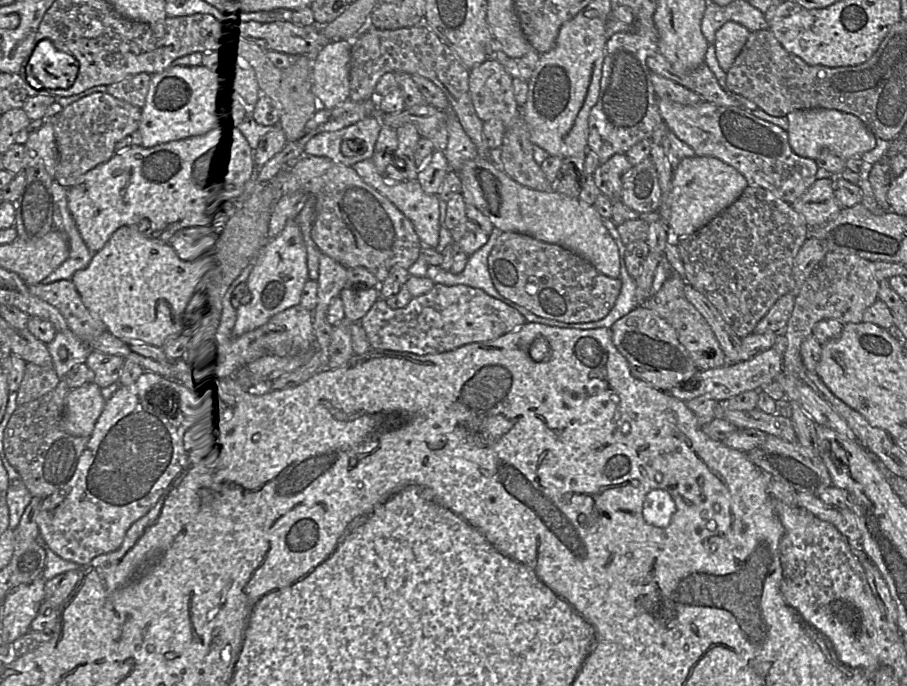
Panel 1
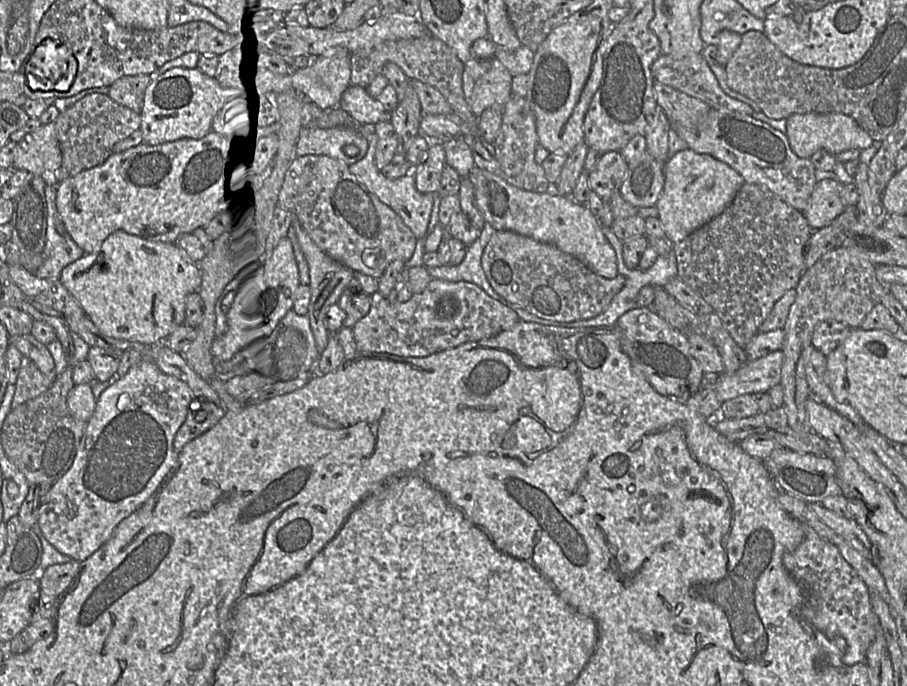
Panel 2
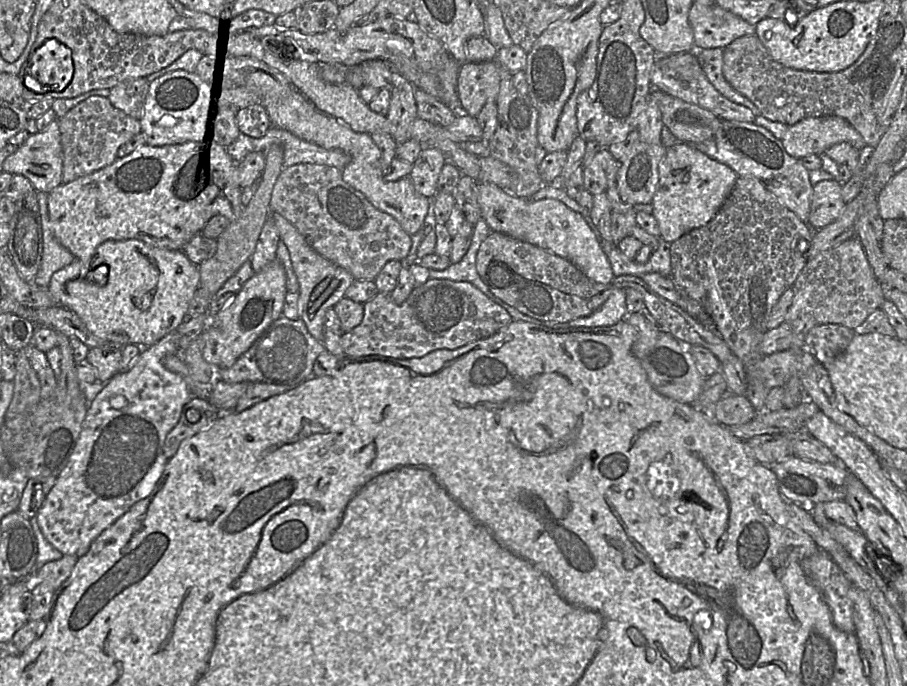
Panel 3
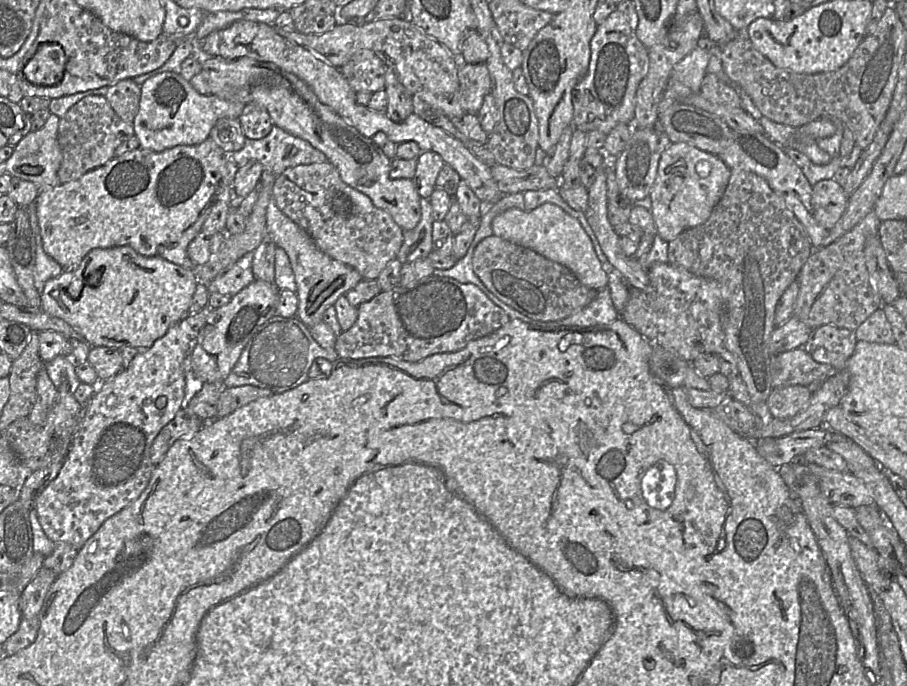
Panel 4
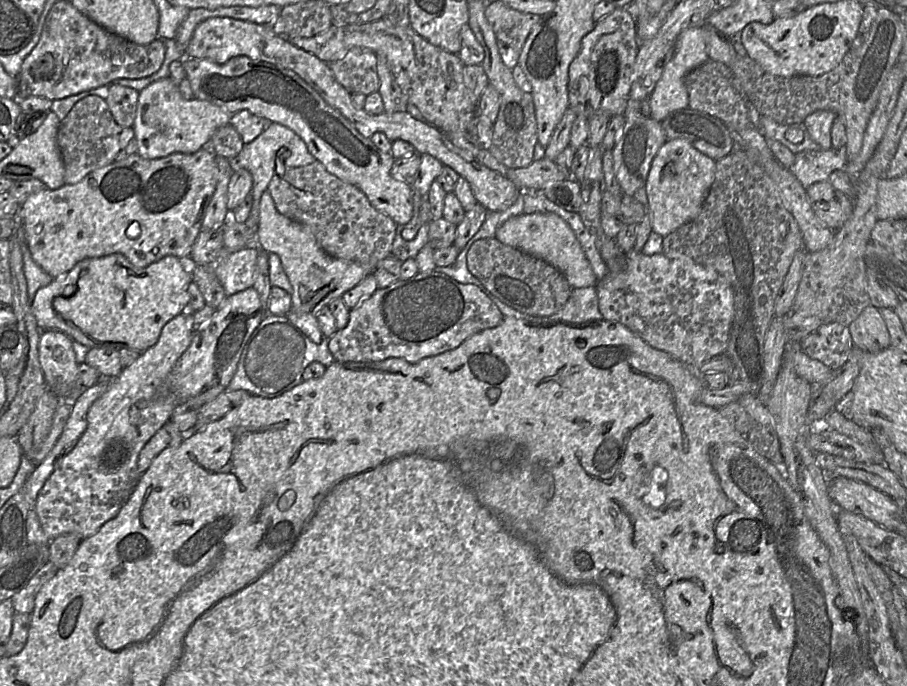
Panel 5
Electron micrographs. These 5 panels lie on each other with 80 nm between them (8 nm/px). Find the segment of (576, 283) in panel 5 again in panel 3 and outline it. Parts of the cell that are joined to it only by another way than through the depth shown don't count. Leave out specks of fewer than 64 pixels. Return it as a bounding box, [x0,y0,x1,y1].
[478,182,615,284]

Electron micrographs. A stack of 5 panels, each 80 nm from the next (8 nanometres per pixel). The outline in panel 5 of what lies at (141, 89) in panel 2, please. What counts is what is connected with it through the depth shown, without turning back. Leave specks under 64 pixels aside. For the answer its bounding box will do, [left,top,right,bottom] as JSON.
[106,84,139,127]

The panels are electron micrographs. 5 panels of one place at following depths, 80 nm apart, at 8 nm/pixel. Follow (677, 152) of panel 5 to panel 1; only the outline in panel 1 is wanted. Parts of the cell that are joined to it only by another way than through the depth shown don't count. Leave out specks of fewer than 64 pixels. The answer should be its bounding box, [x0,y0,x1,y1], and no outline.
[657,156,748,239]

